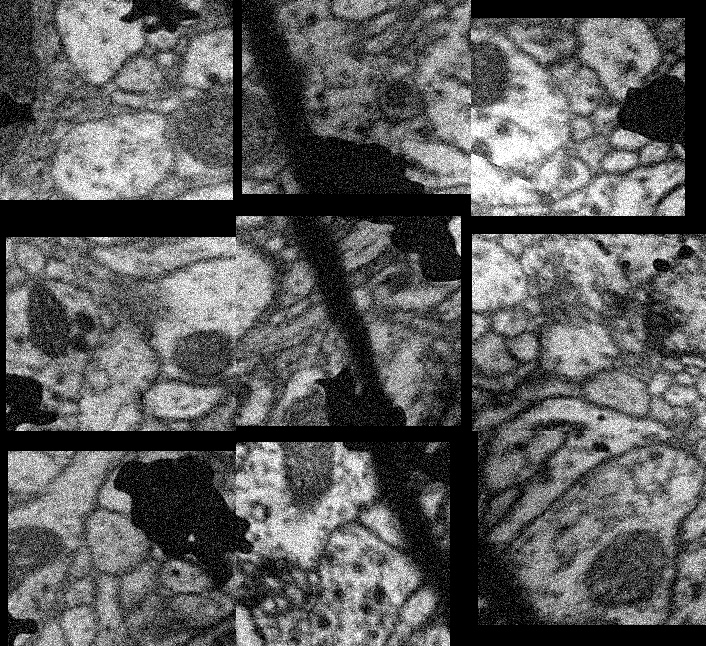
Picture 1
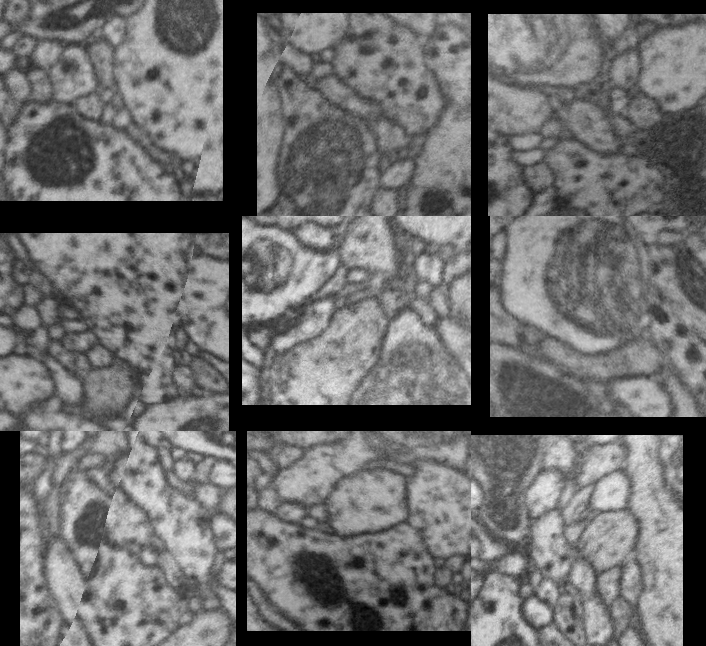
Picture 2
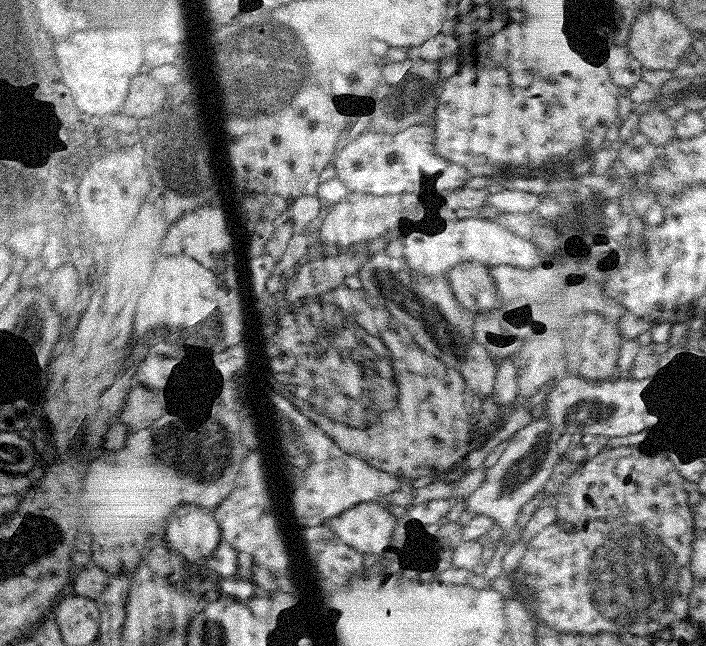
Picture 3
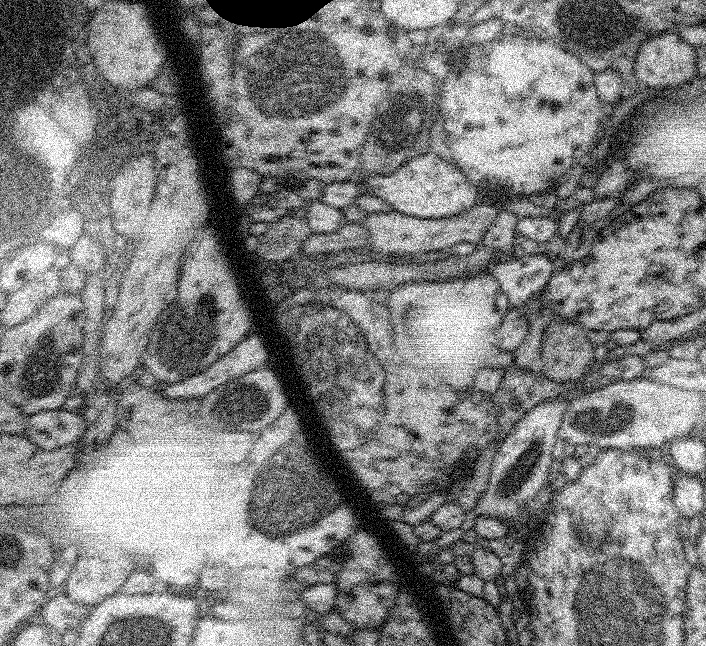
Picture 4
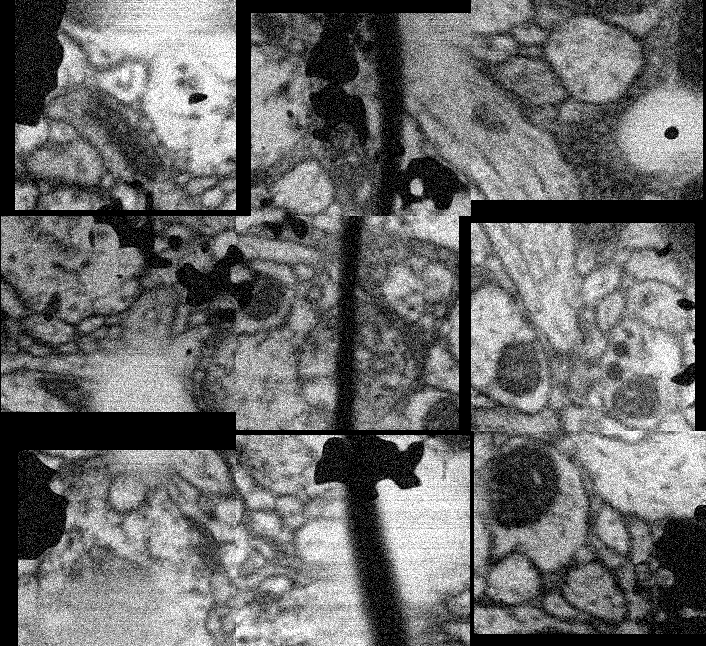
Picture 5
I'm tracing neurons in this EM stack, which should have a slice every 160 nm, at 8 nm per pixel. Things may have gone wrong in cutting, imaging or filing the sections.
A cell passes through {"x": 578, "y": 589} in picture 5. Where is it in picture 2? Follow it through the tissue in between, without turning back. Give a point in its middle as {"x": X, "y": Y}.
{"x": 608, "y": 537}

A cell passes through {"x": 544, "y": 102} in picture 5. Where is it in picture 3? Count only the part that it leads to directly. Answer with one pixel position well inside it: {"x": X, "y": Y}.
{"x": 144, "y": 99}

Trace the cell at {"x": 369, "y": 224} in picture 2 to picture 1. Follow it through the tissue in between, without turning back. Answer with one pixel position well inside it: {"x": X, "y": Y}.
{"x": 370, "y": 238}

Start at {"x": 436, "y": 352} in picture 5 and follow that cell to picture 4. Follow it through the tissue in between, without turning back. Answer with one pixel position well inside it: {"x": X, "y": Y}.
{"x": 250, "y": 354}

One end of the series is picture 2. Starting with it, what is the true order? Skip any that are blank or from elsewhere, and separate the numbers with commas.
2, 1, 3, 4, 5

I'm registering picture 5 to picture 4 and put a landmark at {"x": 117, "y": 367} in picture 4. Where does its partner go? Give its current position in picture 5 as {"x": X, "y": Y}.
{"x": 578, "y": 379}

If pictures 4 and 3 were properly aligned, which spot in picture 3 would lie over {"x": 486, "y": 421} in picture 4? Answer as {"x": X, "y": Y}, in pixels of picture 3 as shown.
{"x": 504, "y": 413}

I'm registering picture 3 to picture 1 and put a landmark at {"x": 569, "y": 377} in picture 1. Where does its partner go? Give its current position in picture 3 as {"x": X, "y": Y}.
{"x": 559, "y": 350}

